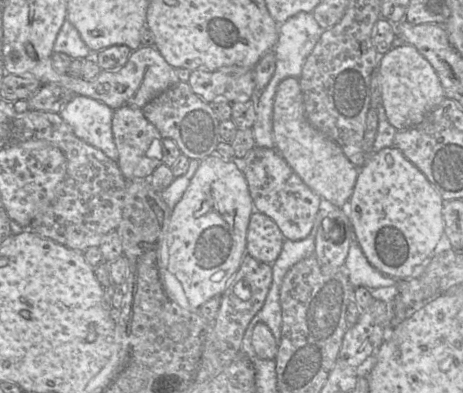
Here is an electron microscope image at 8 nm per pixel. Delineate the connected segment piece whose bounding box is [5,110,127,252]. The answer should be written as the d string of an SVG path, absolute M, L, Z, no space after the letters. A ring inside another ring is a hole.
M29 110L18 115L11 121L11 141L5 147L31 139L46 140L57 146L67 159L67 173L51 202L38 210L29 229L81 252L88 247L99 246L101 239L117 229L122 220L127 180L117 161L78 138L59 113Z

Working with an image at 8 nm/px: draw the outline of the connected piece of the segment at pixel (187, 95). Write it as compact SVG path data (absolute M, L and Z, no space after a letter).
M179 81L169 87L143 107L144 116L159 130L162 138L175 141L183 155L190 159L202 160L216 154L221 141L219 119L211 105L196 95L188 82Z

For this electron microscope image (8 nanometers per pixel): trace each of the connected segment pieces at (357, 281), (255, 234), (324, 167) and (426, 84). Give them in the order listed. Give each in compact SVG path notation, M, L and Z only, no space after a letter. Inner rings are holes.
M353 229L348 254L343 268L346 271L350 284L354 288L363 286L368 289L376 289L392 286L397 282L396 279L384 275L369 263L357 239L353 235Z
M256 210L252 212L247 230L247 254L272 265L281 252L284 239L270 217Z
M296 77L283 79L277 87L273 107L273 134L275 149L313 192L337 207L347 203L359 168L349 161L334 140L309 122L304 110L300 81Z
M405 44L379 57L379 85L389 123L396 130L419 124L446 97L439 77L429 61L411 44Z

